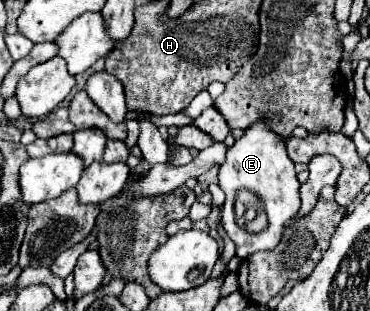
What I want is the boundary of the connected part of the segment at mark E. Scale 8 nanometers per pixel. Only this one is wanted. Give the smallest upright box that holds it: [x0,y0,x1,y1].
[218,121,300,259]

